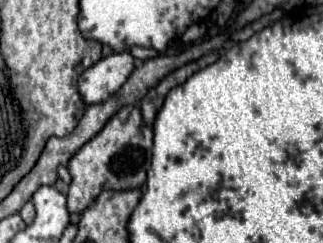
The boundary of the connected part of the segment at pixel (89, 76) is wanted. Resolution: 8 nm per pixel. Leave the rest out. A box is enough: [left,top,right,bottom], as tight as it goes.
[79,50,135,104]

